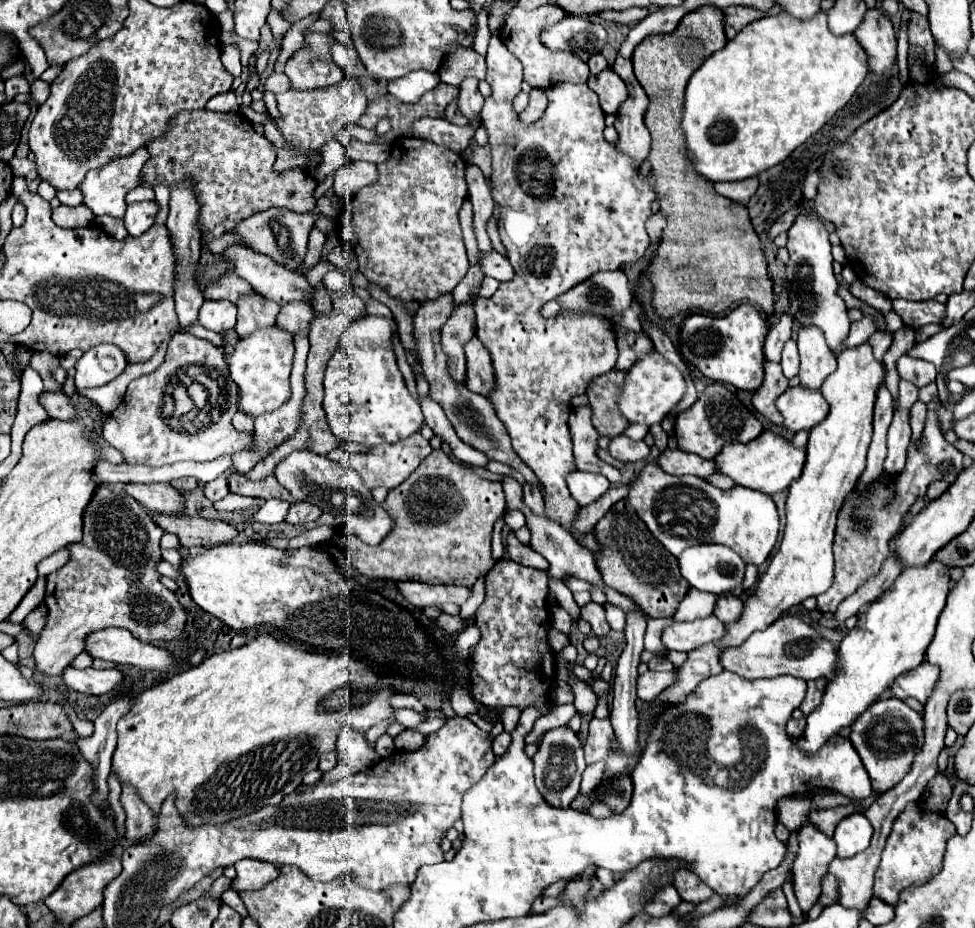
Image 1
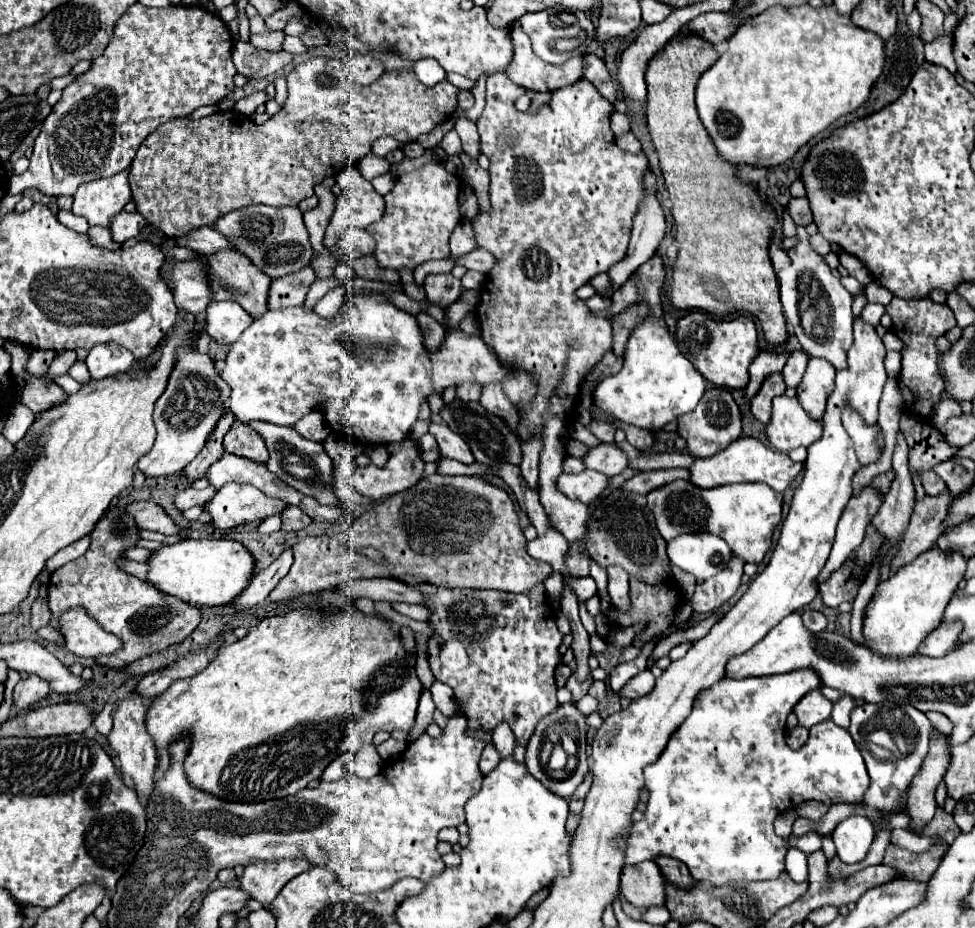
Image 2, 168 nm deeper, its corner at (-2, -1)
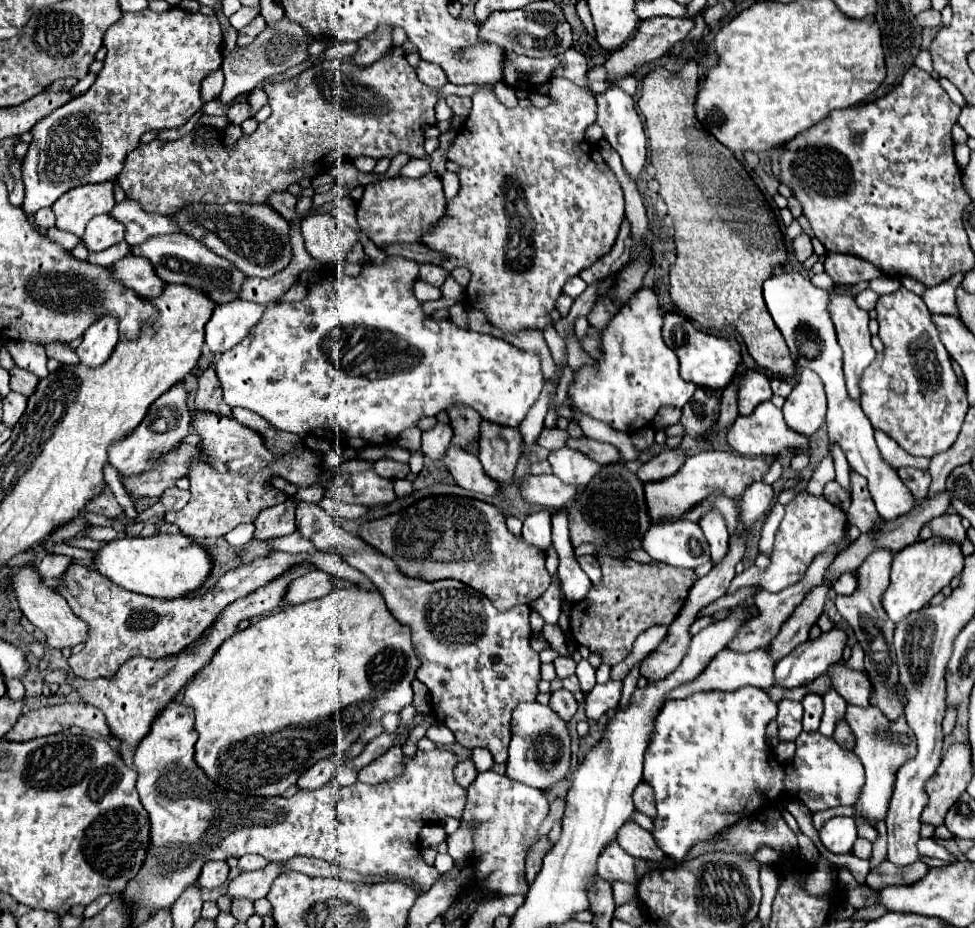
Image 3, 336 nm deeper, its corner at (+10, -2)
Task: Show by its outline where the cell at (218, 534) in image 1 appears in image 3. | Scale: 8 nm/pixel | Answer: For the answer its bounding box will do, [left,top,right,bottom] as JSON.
[86,486,122,518]

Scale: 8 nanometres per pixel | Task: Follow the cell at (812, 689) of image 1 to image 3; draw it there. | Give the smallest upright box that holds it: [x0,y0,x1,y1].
[778,700,802,742]

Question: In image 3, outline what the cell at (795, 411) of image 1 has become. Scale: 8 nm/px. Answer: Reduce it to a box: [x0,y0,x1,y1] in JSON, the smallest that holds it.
[726,402,808,456]

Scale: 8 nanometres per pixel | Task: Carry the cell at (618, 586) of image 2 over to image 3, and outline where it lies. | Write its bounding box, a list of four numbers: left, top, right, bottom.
[578,556,600,580]

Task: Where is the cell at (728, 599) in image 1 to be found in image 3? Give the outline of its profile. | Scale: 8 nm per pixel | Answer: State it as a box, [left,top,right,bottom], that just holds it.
[698,510,728,564]

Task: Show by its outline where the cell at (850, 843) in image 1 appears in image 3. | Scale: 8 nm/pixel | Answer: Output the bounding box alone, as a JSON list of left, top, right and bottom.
[820,816,856,854]

